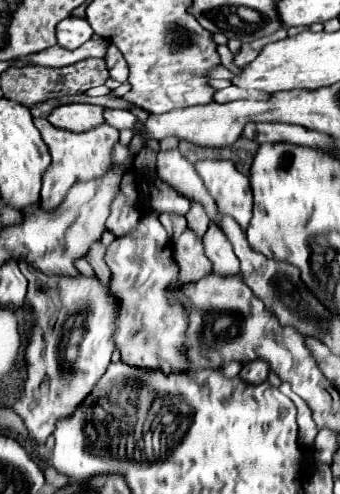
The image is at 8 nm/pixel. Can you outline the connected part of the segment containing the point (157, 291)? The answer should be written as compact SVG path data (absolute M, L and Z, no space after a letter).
M151 212L133 232L113 240L105 252L105 262L111 268L109 294L117 300L113 342L121 352L121 360L129 366L153 368L163 374L185 374L189 368L185 342L189 318L181 302L167 298L167 292L179 288L179 270L171 254L167 232L159 222L159 214Z

